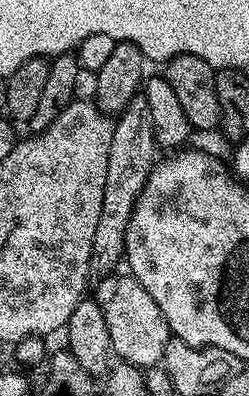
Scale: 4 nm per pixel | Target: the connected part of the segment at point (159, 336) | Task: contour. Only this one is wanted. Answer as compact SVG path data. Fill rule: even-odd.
M125 276L118 279L108 296L103 298L101 306L110 331L112 350L117 359L142 370L157 365L163 359L172 333L158 304L138 284L136 278Z

